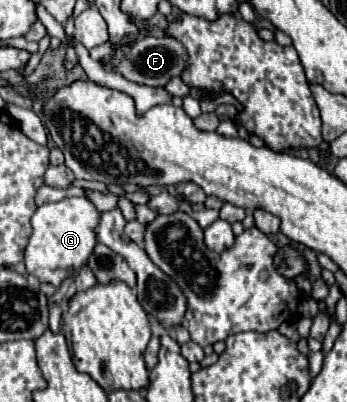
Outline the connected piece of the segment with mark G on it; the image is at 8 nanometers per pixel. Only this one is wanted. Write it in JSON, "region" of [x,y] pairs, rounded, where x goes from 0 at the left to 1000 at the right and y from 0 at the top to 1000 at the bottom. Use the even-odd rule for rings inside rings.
{"region":[[[182,493],[170,502],[112,512],[89,542],[95,582],[72,617],[78,677],[118,701],[147,701],[153,711],[170,711],[182,692],[216,682],[262,637],[268,612],[280,607],[280,547],[285,527],[251,493]]]}

